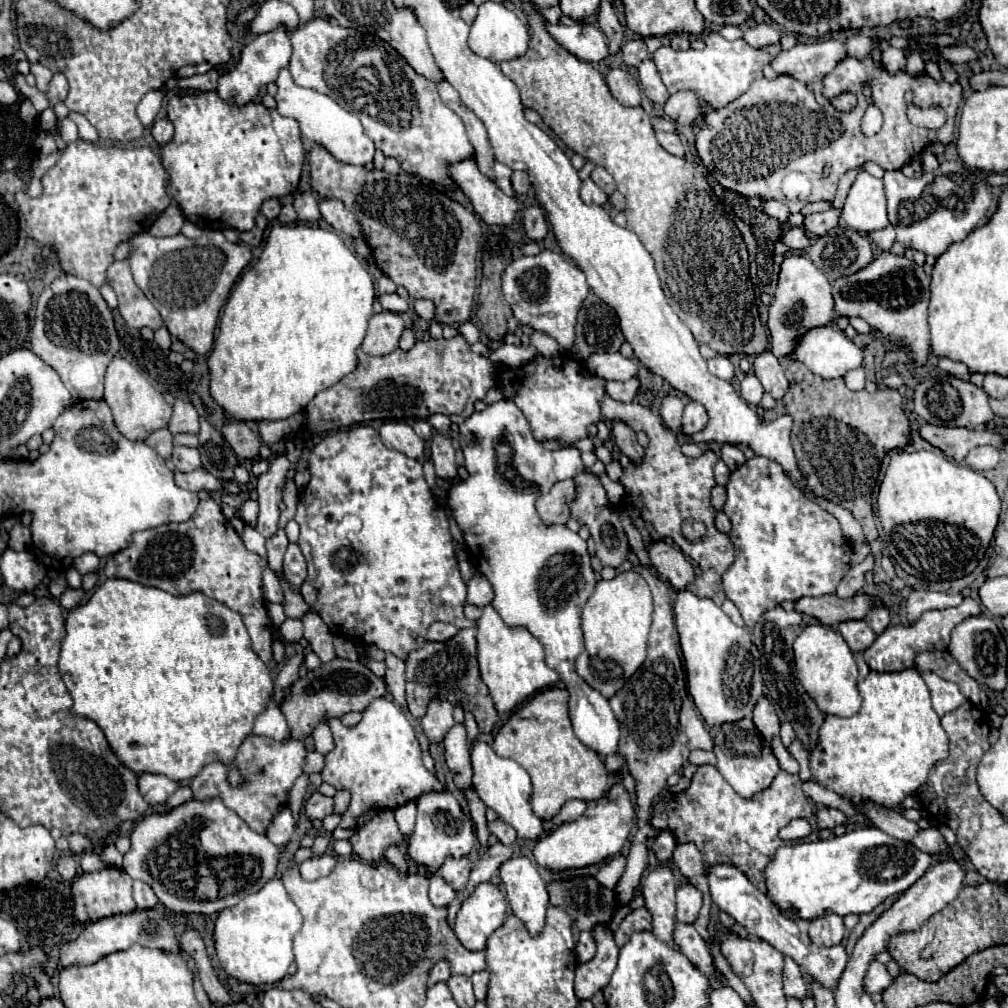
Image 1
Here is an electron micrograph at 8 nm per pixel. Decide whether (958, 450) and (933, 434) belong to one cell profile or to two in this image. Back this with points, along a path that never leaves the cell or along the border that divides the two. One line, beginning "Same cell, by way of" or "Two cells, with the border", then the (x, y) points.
Same cell, by way of (947, 435)

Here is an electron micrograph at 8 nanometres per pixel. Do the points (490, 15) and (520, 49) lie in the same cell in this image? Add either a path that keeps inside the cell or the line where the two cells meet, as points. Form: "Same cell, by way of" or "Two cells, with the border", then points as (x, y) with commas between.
Same cell, by way of (519, 43)

